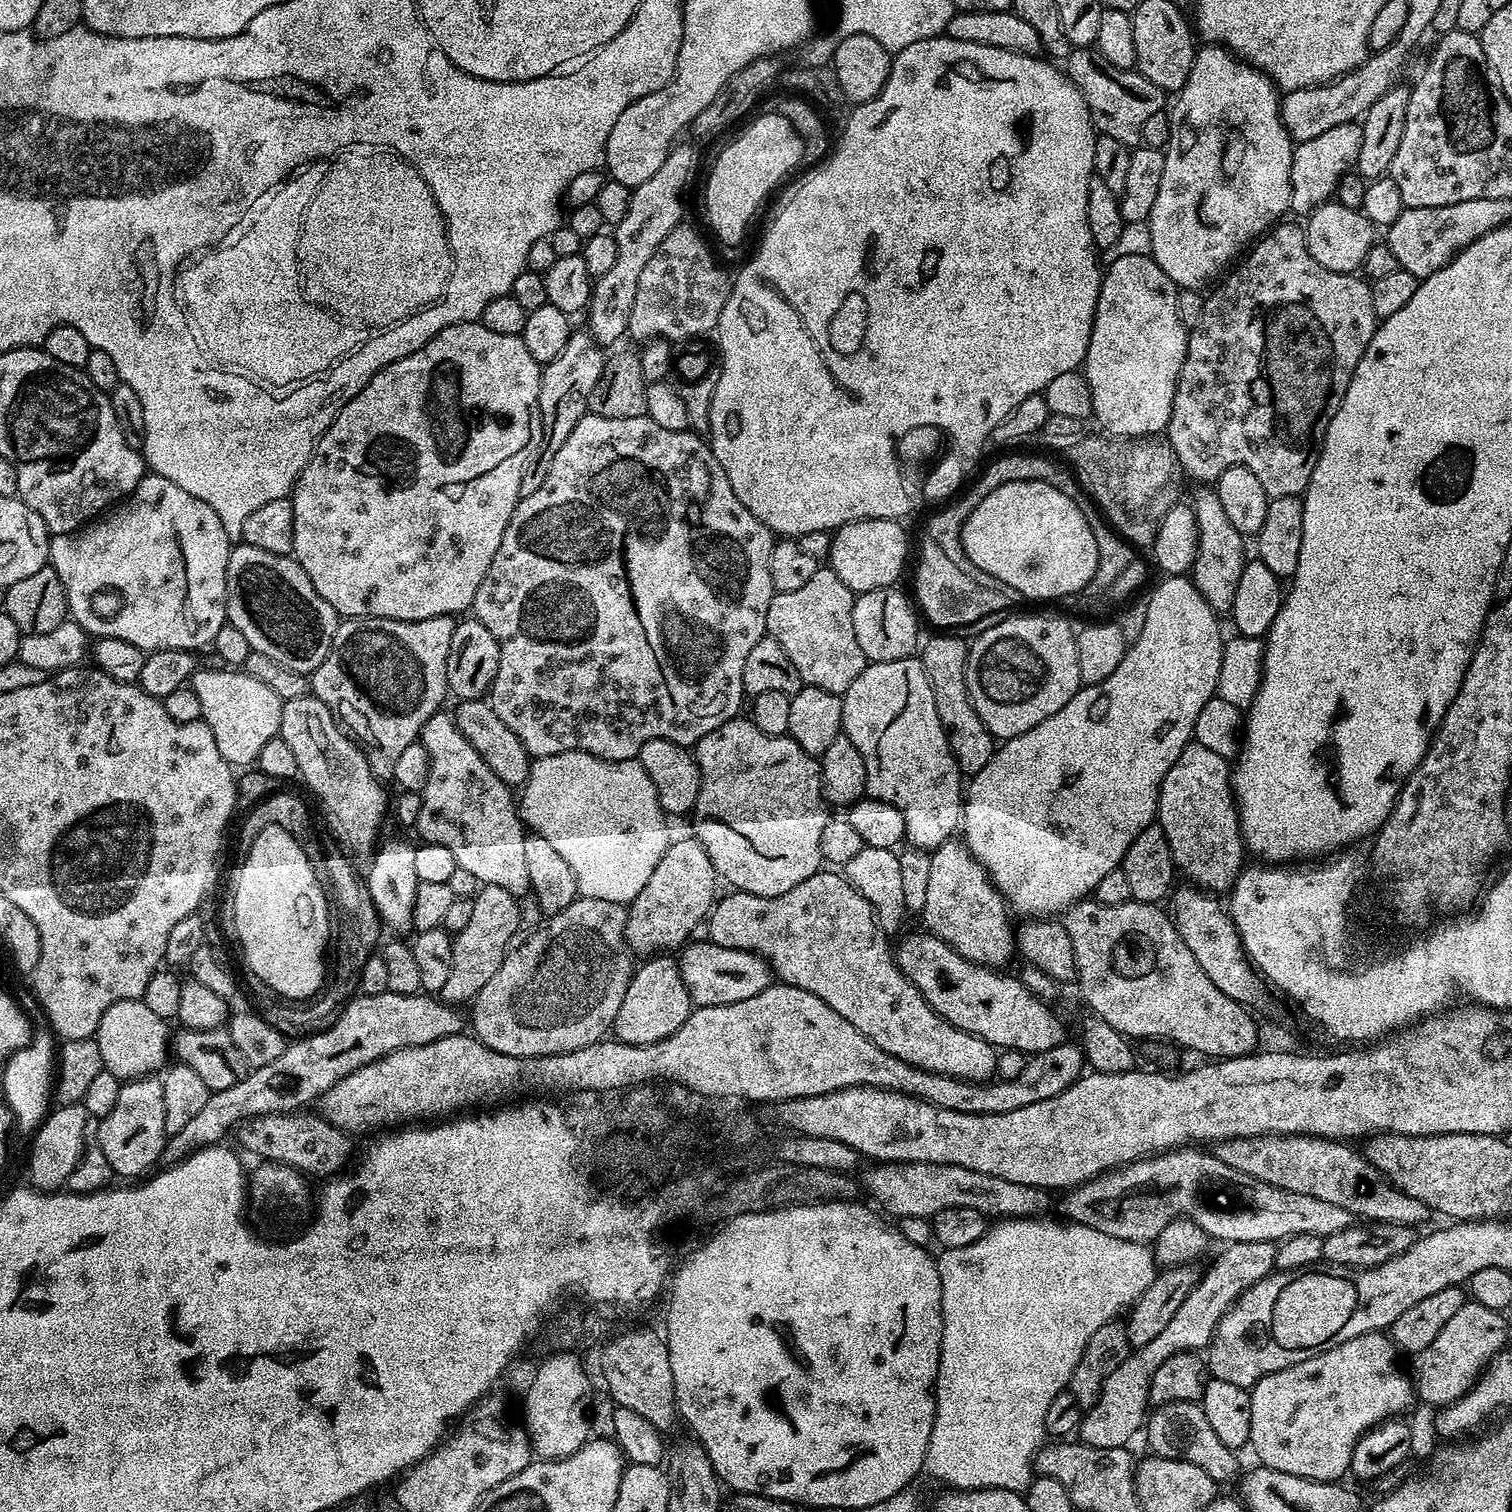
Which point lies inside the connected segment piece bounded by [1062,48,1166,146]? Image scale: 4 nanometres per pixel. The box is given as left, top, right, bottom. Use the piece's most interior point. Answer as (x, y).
(1121, 100)

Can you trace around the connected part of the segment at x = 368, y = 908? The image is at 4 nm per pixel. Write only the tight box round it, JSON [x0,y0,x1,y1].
[238,846,382,1034]

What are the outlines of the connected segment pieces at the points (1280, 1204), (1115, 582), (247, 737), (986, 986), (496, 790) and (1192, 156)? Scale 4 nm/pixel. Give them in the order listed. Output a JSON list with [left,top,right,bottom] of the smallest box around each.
[[1060,1146,1354,1245],[927,450,1144,601],[190,670,284,766],[894,931,1065,1054],[415,710,530,898],[1146,46,1294,290]]

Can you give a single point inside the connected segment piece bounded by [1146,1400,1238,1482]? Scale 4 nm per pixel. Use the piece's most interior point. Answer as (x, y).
(1180, 1431)

